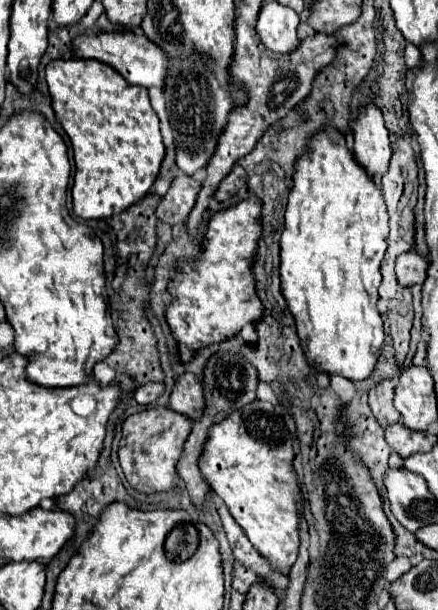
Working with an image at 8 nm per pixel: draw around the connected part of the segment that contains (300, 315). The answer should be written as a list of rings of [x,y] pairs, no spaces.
[[[367,104],[361,108],[361,116],[353,124],[353,140],[355,150],[351,154],[345,144],[345,138],[337,130],[333,132],[331,128],[325,128],[323,132],[313,136],[309,152],[297,160],[293,190],[289,194],[285,210],[279,272],[281,292],[285,296],[285,302],[289,304],[289,312],[295,318],[301,348],[315,372],[323,372],[329,376],[339,374],[347,380],[367,380],[375,368],[385,338],[383,320],[377,310],[377,288],[381,284],[379,266],[387,250],[385,240],[389,234],[389,216],[385,210],[383,194],[381,188],[373,182],[387,172],[391,158],[389,132],[383,126],[383,116],[377,106]]]

